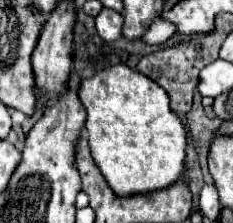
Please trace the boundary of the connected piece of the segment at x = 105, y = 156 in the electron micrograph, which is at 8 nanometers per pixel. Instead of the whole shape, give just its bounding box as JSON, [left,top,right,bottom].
[79,64,187,196]

